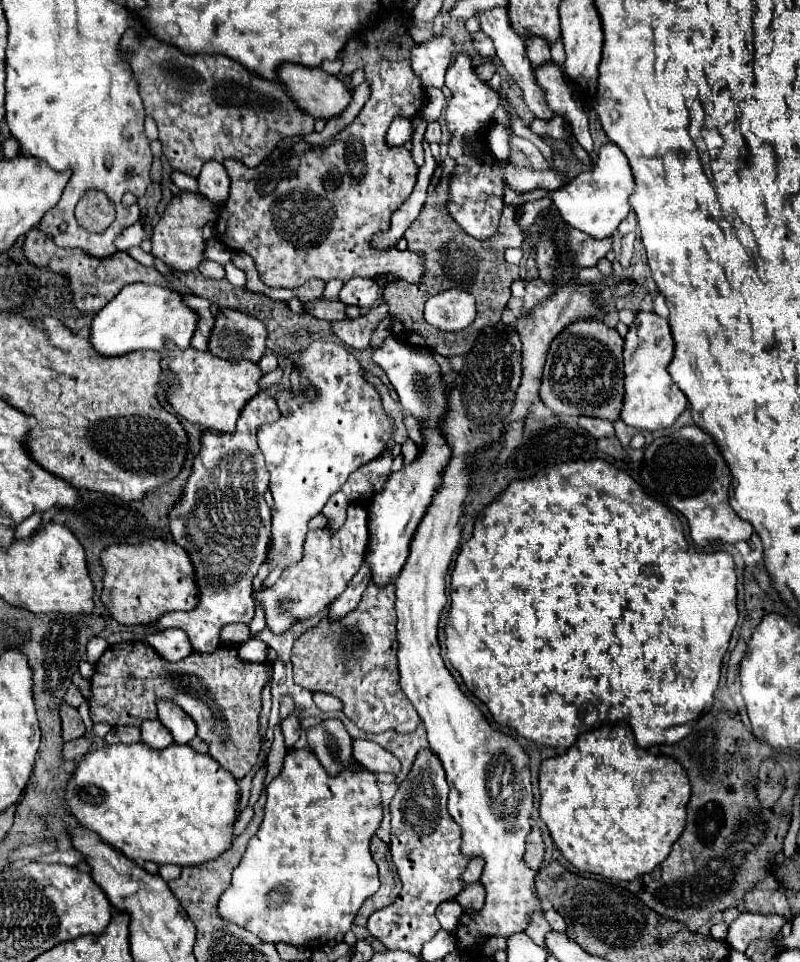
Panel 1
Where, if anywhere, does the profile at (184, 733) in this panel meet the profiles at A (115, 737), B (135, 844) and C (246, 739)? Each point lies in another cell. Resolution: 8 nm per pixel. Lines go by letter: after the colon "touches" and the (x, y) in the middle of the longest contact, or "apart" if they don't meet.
A: apart
B: touches (181, 743)
C: touches (181, 708)

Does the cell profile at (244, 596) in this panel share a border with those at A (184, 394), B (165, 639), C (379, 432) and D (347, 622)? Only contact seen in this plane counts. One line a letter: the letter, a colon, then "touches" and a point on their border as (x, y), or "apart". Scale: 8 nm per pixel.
A: touches (237, 419)
B: touches (175, 627)
C: touches (258, 444)
D: apart

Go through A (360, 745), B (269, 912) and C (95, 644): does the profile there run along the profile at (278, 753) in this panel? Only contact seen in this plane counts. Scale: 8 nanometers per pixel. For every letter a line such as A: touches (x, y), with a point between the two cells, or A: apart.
A: apart
B: touches (281, 769)
C: apart

